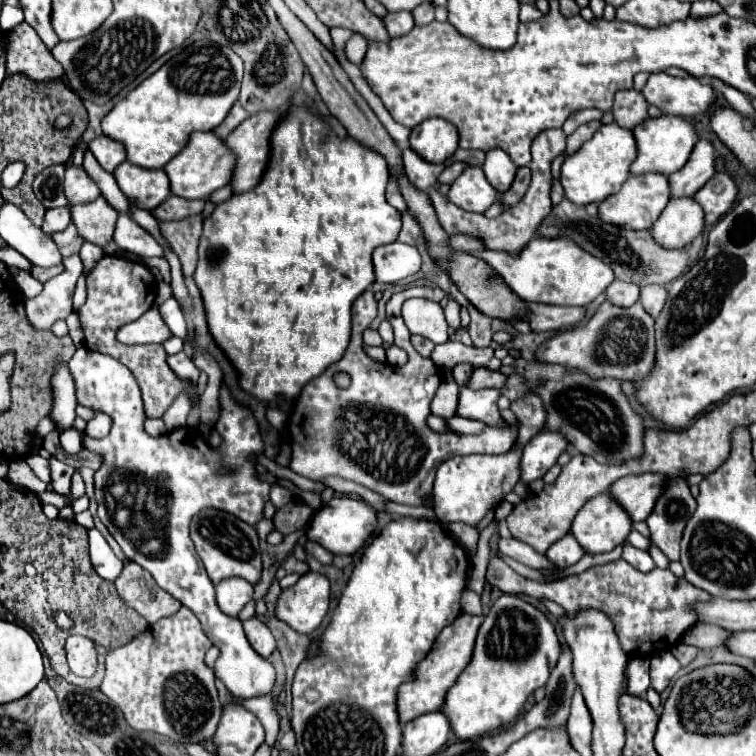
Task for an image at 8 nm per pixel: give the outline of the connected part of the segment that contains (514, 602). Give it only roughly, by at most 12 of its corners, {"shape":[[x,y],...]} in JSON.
{"shape":[[501,595],[443,705],[467,741],[511,725],[561,651]]}

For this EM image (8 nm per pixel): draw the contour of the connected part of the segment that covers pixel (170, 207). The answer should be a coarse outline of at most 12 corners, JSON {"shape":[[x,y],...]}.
{"shape":[[171,195],[153,217],[159,221],[181,221],[201,213],[205,201]]}

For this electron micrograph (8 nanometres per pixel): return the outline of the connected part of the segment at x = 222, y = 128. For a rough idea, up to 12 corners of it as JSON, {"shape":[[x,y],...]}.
{"shape":[[235,103],[225,121],[215,129],[225,139],[249,113]]}

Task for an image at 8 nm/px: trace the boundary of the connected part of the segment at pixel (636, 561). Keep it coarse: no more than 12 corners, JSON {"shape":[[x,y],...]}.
{"shape":[[625,545],[623,559],[637,571],[655,569],[647,551]]}

